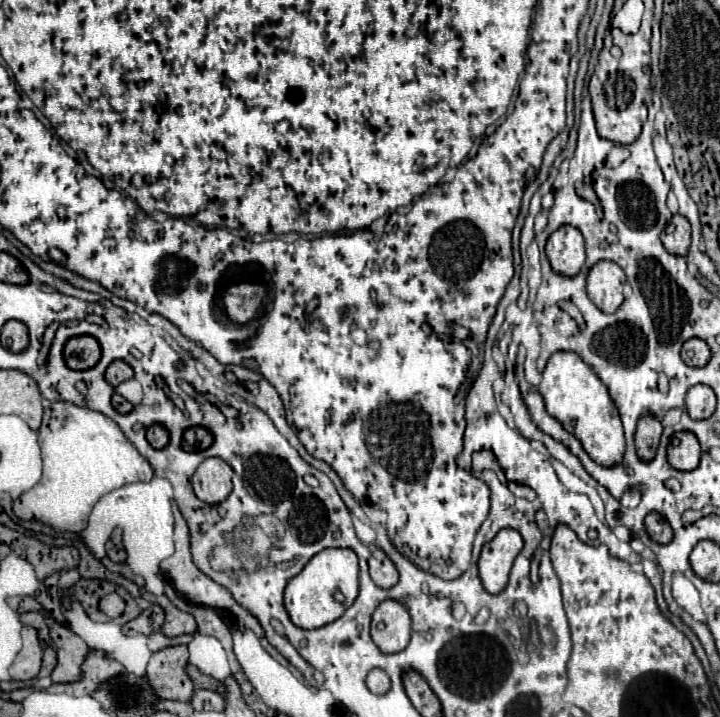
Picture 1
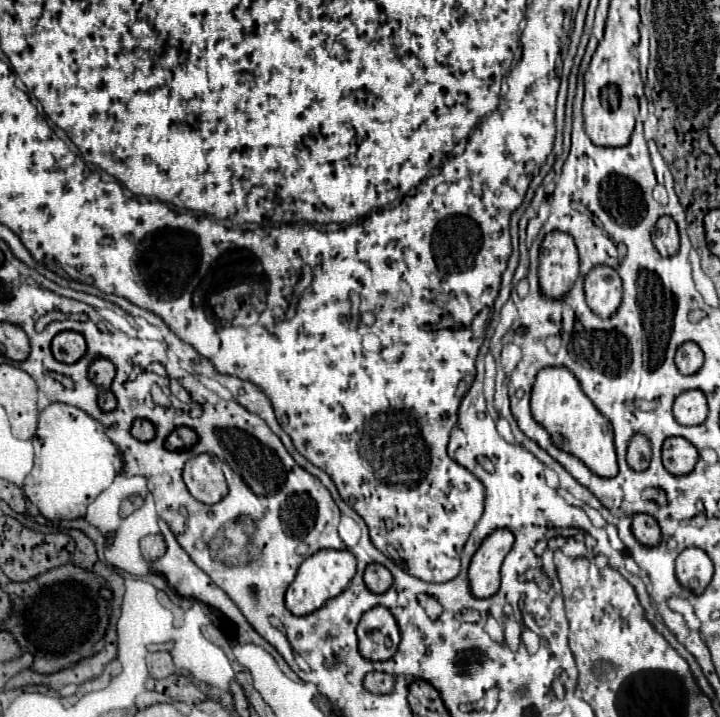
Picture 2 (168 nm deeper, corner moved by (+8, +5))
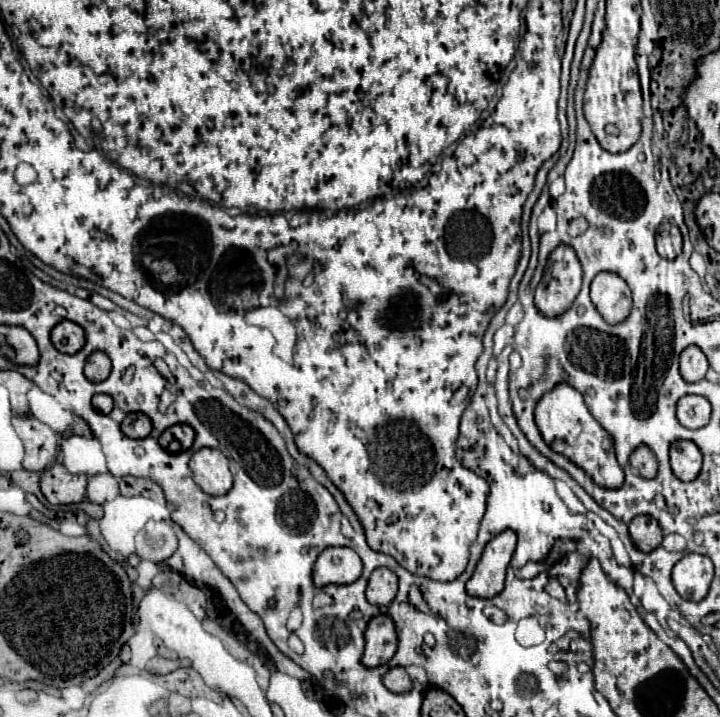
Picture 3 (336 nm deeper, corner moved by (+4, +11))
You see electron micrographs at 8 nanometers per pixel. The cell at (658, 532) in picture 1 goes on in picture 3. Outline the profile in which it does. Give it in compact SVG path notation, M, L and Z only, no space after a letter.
M649 515L635 517L629 523L629 535L633 539L633 545L639 551L645 551L645 553L649 553L655 547L659 547L661 539L663 539L663 531L661 531L659 523L653 517L649 517Z

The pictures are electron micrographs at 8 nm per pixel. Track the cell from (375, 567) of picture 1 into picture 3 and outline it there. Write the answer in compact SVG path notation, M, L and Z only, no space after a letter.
M385 567L375 569L367 585L367 601L377 607L389 607L397 595L397 575Z

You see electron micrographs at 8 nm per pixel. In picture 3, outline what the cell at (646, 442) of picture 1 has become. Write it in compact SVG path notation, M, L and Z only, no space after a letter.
M645 445L637 447L629 461L639 471L641 477L653 479L657 475L657 459L655 459L655 455L653 455L653 451L649 447L645 447Z

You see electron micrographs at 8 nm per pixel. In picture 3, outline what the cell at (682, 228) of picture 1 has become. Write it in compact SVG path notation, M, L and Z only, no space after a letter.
M663 221L657 231L657 253L663 259L675 259L681 253L681 231L675 223Z

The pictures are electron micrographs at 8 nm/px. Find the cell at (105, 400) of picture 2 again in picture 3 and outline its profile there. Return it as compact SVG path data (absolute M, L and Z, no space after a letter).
M95 395L93 397L93 401L91 401L91 405L97 409L97 411L101 411L101 413L105 413L105 415L109 415L111 413L111 409L113 409L113 399L109 397L109 395Z

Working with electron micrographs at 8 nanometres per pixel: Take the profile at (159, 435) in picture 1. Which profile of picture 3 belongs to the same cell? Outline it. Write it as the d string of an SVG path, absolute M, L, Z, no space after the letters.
M127 413L121 421L121 431L131 439L145 439L151 435L151 421L143 413Z

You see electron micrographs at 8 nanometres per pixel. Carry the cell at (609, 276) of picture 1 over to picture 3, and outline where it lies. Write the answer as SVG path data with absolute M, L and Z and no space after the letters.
M599 273L593 279L591 301L609 325L625 321L631 313L631 289L615 273Z

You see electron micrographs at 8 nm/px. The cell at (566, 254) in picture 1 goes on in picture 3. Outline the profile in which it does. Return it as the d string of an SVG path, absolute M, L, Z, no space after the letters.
M557 247L547 261L541 283L535 289L535 307L545 317L563 315L581 289L581 263L571 247Z

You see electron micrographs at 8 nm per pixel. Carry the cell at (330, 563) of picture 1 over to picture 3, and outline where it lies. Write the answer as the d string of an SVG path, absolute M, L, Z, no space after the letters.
M327 547L317 557L317 563L313 569L313 579L315 579L315 585L319 585L319 587L329 585L329 583L345 585L345 583L353 583L355 579L359 579L361 569L363 569L361 559L353 549Z

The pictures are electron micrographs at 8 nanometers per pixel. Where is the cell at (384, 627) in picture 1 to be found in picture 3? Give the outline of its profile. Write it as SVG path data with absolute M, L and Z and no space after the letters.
M381 613L369 621L369 627L365 631L365 653L361 657L361 663L367 669L375 669L379 665L385 665L397 651L397 631L393 621Z

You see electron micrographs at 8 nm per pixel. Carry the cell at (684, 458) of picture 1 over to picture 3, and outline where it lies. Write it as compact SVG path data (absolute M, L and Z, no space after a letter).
M677 441L671 445L671 469L681 481L693 481L699 475L701 459L701 451L693 441Z

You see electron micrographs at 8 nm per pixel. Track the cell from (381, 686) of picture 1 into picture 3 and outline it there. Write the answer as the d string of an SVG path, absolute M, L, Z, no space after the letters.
M393 667L387 671L387 675L383 677L383 685L393 691L393 693L407 693L411 691L413 683L411 677L407 675L407 671L403 667Z

